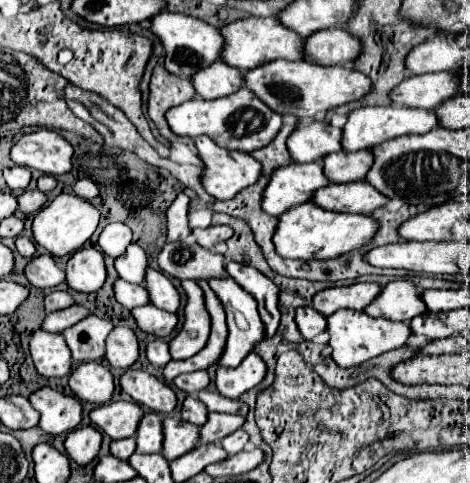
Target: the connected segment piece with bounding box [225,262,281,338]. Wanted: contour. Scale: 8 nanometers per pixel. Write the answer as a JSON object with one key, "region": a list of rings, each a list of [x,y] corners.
{"region":[[[227,262],[225,270],[237,284],[241,284],[259,302],[259,314],[265,324],[265,338],[271,338],[275,334],[275,330],[279,326],[279,318],[281,318],[281,314],[277,310],[279,288],[267,276],[263,276],[259,270],[251,268],[251,266]]]}

